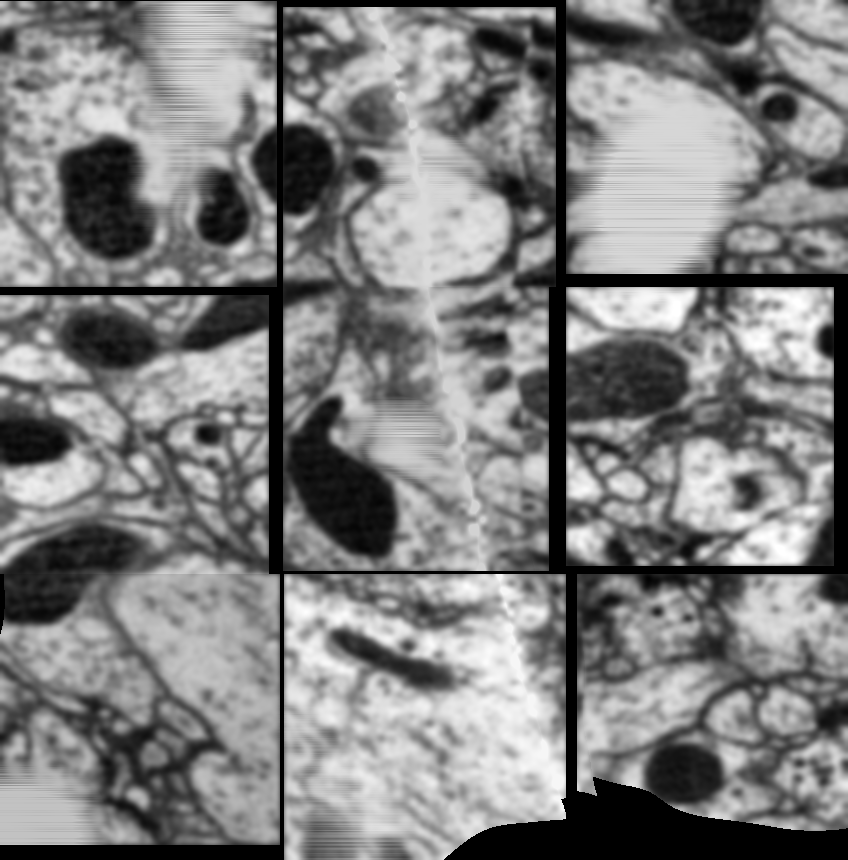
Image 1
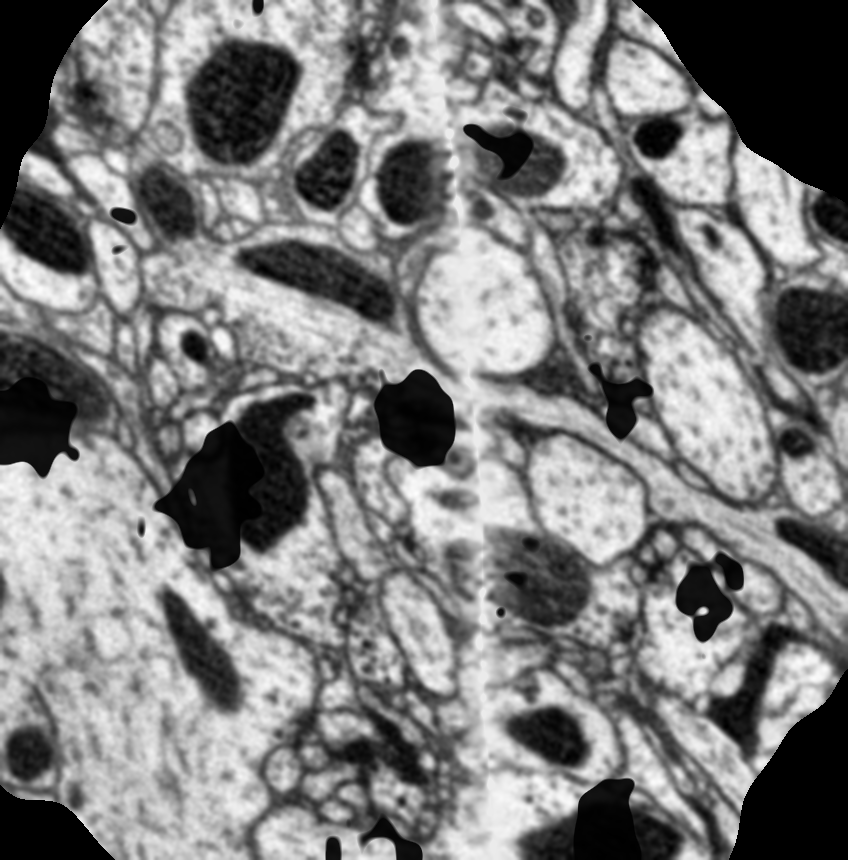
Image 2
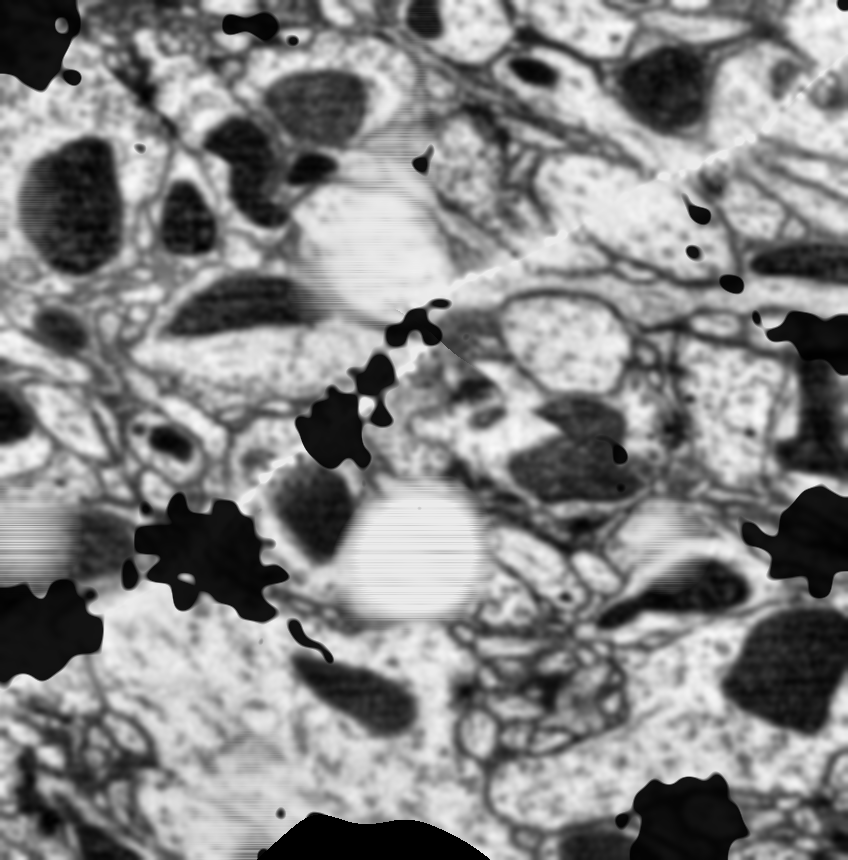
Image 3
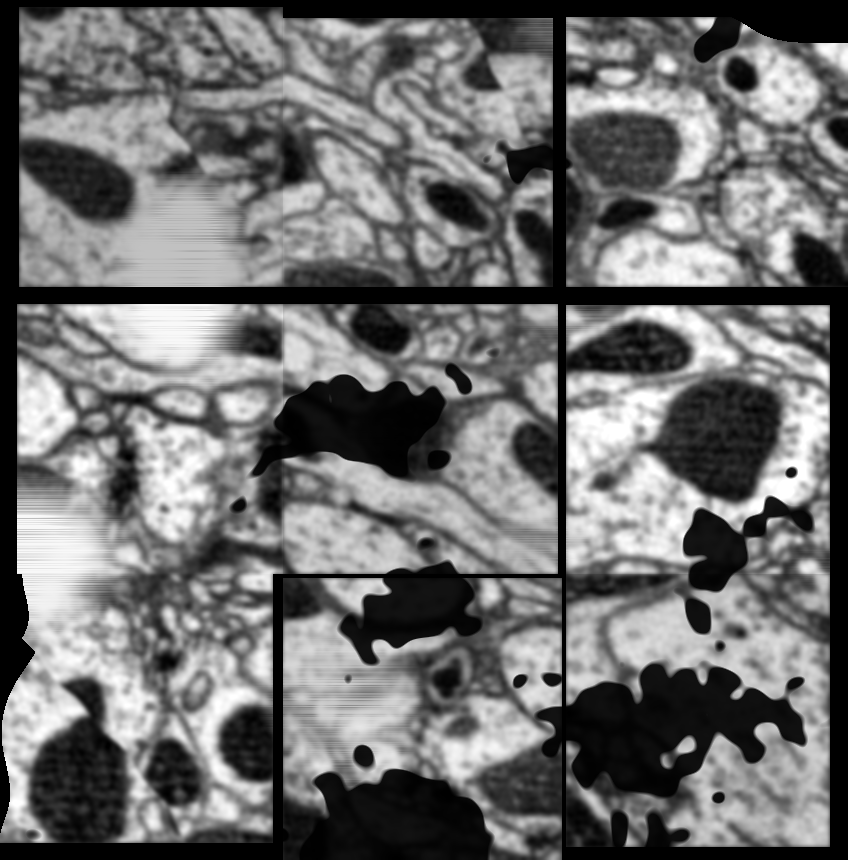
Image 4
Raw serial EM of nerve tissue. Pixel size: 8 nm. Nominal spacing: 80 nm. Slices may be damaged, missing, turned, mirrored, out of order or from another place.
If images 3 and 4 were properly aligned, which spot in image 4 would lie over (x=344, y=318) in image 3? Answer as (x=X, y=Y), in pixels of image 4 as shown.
(x=327, y=609)

